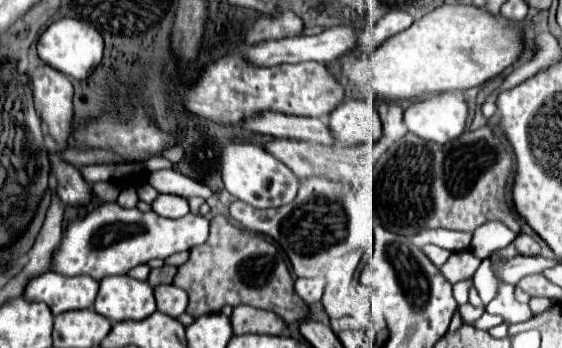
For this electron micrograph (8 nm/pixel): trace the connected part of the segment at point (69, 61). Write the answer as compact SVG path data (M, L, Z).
M57 19L53 21L43 35L39 37L37 43L37 53L41 57L43 63L47 63L49 67L61 71L63 75L67 75L69 79L77 79L83 81L87 79L93 69L101 63L103 57L103 37L99 35L99 31L83 21L75 21L75 19Z

